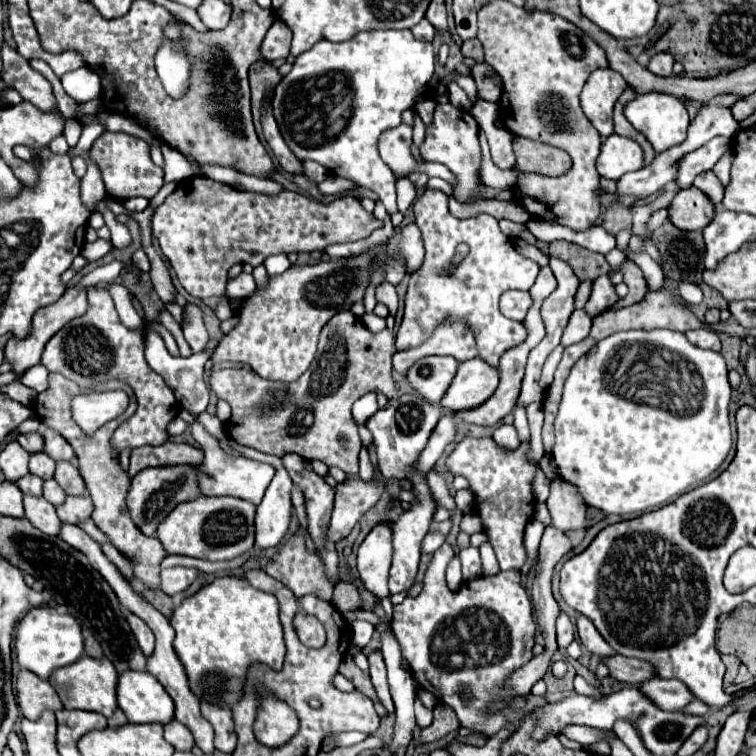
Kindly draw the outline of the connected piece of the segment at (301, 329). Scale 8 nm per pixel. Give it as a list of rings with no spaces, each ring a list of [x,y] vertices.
[[[417,224],[395,228],[385,244],[377,244],[361,254],[337,260],[321,260],[311,266],[291,266],[279,276],[269,276],[265,290],[255,290],[241,306],[239,324],[223,336],[211,354],[211,362],[243,362],[261,378],[275,382],[295,382],[311,364],[317,352],[321,328],[341,310],[361,302],[373,270],[385,270],[393,260],[403,260],[407,274],[423,264],[423,240]]]

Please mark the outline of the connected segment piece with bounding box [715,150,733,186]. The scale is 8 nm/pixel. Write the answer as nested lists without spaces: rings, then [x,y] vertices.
[[[727,150],[723,154],[723,158],[715,164],[715,174],[719,174],[719,180],[723,182],[723,186],[727,186],[729,182],[729,168],[731,168],[731,162],[733,162],[733,152]]]

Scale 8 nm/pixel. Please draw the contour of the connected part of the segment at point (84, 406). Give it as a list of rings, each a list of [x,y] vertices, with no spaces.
[[[123,390],[89,392],[89,394],[77,396],[71,404],[71,410],[73,410],[75,422],[83,428],[83,432],[93,434],[105,422],[121,416],[127,404],[129,404],[129,398]]]

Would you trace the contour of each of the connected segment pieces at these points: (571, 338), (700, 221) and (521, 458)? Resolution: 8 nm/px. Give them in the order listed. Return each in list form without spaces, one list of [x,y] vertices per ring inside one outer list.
[[[575,310],[569,318],[569,324],[567,328],[563,330],[563,336],[561,336],[561,346],[569,346],[569,344],[575,344],[575,342],[581,342],[591,330],[591,318],[583,312],[583,310]]]
[[[699,188],[679,190],[669,204],[669,218],[681,230],[703,230],[715,216],[715,204]]]
[[[463,438],[447,458],[447,472],[451,476],[467,478],[467,490],[475,496],[483,532],[495,548],[501,570],[521,570],[527,562],[523,534],[527,522],[535,512],[533,480],[539,464],[529,454],[531,442],[521,442],[519,448],[503,448],[493,438]]]

